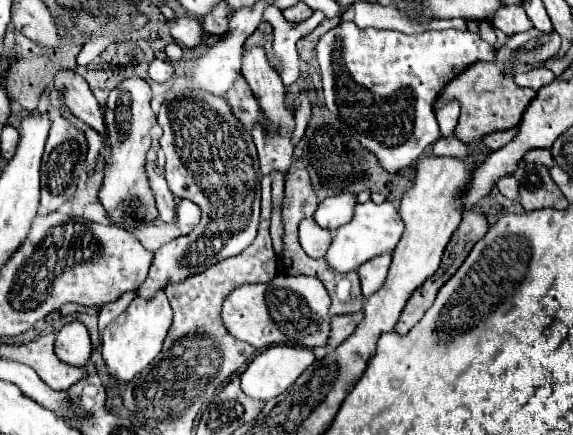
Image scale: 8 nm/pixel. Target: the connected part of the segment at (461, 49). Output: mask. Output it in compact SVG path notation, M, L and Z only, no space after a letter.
M341 22L319 38L317 60L321 68L325 106L349 128L367 150L375 152L381 166L399 172L419 160L423 150L441 138L433 104L445 84L479 60L495 62L497 50L475 32L427 30L421 34L403 34L397 30L359 28L355 22Z

